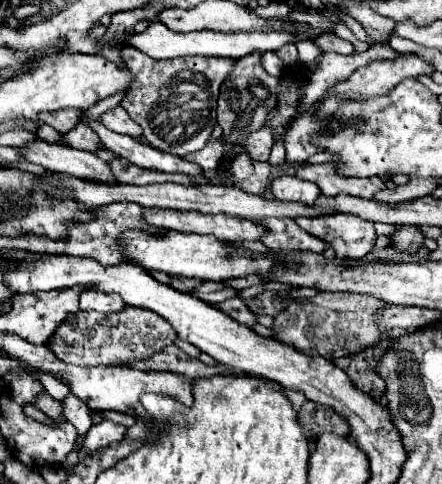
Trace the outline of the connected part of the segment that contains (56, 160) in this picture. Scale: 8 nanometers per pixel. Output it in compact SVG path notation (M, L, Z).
M36 140L24 146L24 158L28 162L44 166L48 172L62 172L84 180L116 184L116 176L112 174L112 168L108 166L108 162L100 160L94 152Z

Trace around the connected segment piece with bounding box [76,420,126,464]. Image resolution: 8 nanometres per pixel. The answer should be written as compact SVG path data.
M108 420L92 426L86 434L82 448L78 448L78 462L76 464L80 464L80 460L84 460L84 456L88 456L88 452L94 452L110 442L116 442L116 440L124 438L124 434L126 434L124 426L118 426L118 424L108 422Z

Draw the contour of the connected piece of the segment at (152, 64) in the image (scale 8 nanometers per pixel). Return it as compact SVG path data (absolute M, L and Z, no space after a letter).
M134 46L122 48L122 60L132 72L134 80L120 106L142 126L146 142L176 156L186 156L188 152L204 148L216 124L216 98L220 94L220 86L234 70L236 60L200 56L154 60L140 54Z

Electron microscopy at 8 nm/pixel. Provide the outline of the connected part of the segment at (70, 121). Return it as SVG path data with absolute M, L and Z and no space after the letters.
M64 108L64 110L56 110L56 112L44 112L44 114L40 114L40 120L44 124L50 124L56 132L66 134L80 122L80 114L82 112L76 108Z

